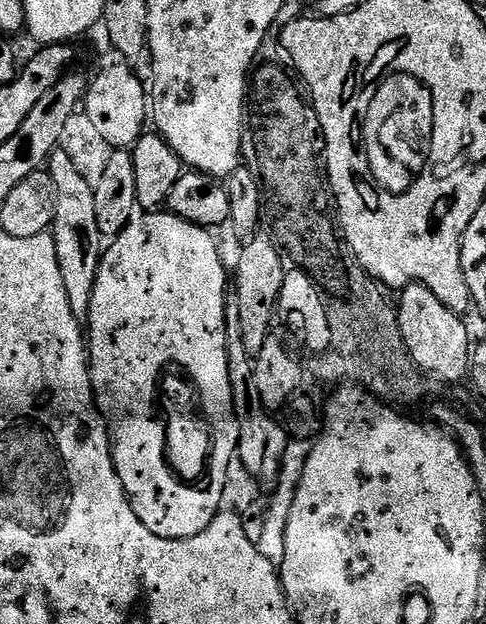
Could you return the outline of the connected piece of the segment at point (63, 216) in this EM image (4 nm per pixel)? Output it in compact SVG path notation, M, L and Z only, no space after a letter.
M61 148L56 149L49 159L49 173L51 186L55 189L55 220L49 231L55 240L57 260L60 268L61 280L64 284L65 296L71 306L72 313L79 320L86 319L87 308L91 305L93 296L93 284L95 273L99 271L99 259L101 257L101 235L97 228L97 212L95 211L95 192L92 183L86 182L73 160Z

